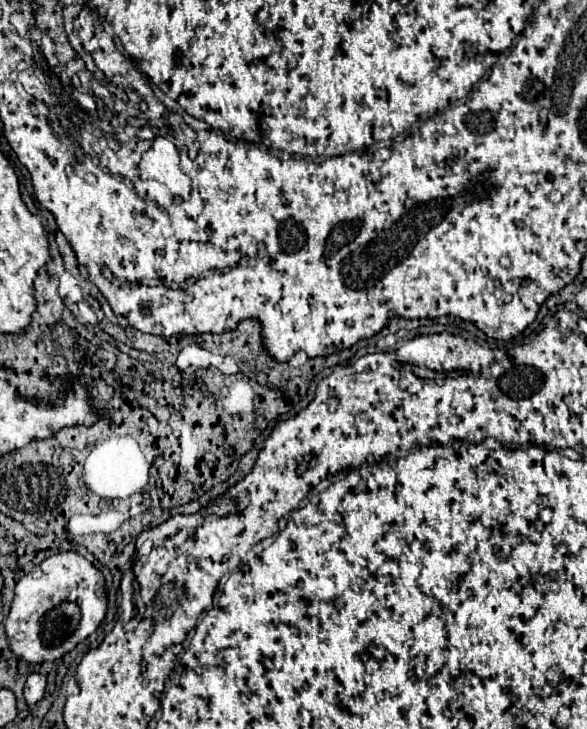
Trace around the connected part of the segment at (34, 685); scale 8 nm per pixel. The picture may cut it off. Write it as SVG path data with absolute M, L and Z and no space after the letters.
M30 674L24 686L24 698L28 702L28 706L38 704L44 698L44 690L46 690L46 676L44 674Z

